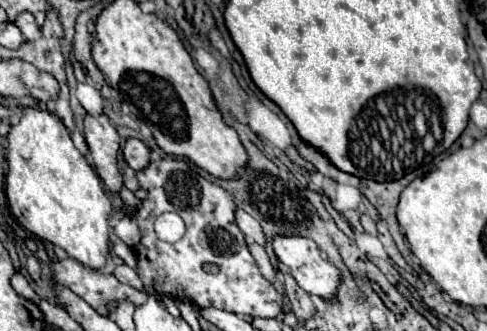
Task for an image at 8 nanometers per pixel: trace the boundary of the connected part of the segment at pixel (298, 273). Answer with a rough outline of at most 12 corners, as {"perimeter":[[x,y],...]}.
{"perimeter":[[275,235],[273,251],[301,289],[335,297],[341,273],[311,239]]}

